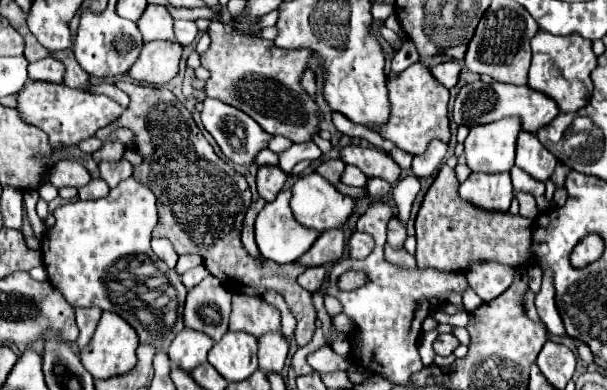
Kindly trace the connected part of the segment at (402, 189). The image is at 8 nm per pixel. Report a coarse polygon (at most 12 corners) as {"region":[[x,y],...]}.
{"region":[[408,176],[393,188],[397,218],[407,226],[420,182]]}

